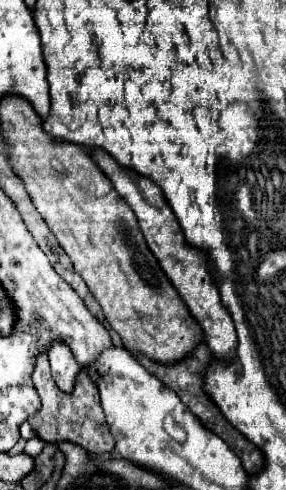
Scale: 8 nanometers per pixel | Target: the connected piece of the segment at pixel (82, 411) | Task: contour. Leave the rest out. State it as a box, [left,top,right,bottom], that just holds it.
[29,354,115,454]

